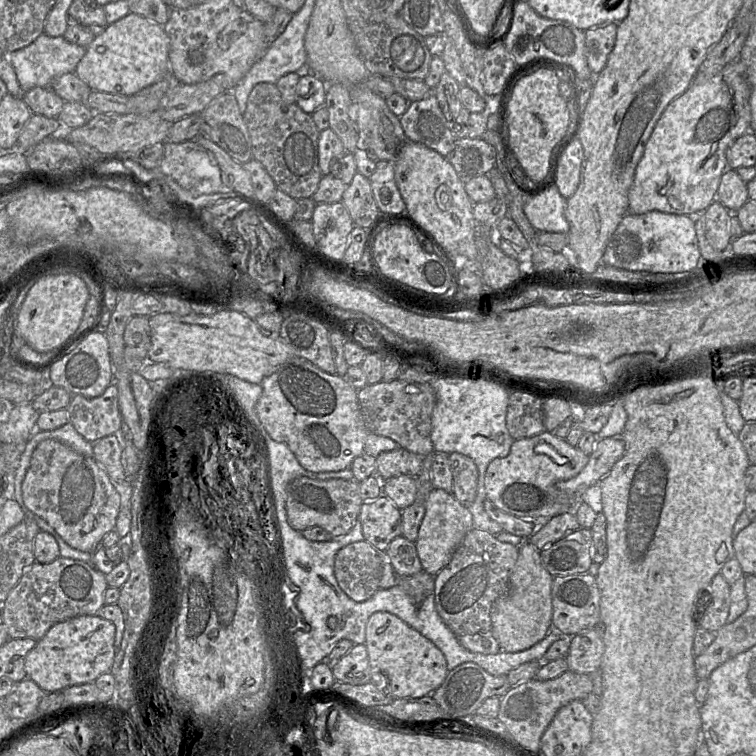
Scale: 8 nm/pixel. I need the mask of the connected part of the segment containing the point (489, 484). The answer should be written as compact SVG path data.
M546 430L532 437L516 439L506 457L496 458L488 465L484 476L486 499L506 513L540 525L556 515L574 511L578 499L570 499L557 490L555 484L578 475L588 461L589 455L577 446Z

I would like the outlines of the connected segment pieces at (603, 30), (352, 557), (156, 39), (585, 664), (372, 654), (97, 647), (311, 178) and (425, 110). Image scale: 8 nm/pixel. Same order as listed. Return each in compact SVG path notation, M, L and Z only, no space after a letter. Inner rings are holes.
M609 23L585 31L585 57L592 74L605 67L617 35L618 24Z
M365 540L340 549L334 562L339 587L352 600L363 602L380 589L383 553Z
M130 12L94 37L74 73L92 91L135 95L170 73L169 50L170 39L163 26Z
M595 628L581 631L569 638L566 655L568 670L580 674L593 674L600 670L604 642Z
M388 612L370 616L364 645L371 667L371 682L387 697L418 699L431 695L447 676L443 653L429 639Z
M81 615L56 623L27 654L25 659L27 678L34 681L45 693L63 691L73 685L94 682L100 675L110 672L112 668L116 654L115 633L115 625L98 615Z
M263 82L252 89L243 117L251 139L253 159L264 166L275 182L277 189L296 200L312 198L323 176L319 167L320 131L312 118L312 114L304 112L296 103L286 104L276 85Z
M434 90L422 100L410 102L399 119L409 141L423 144L444 157L453 149L455 139Z

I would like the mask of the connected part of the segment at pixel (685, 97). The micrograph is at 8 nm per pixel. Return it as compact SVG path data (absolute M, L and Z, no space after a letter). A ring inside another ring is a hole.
M739 60L723 68L703 84L691 84L663 111L648 139L637 164L628 192L628 213L641 215L650 211L696 216L717 199L721 177L727 167L726 150L740 136L750 131L751 86L745 75L745 65Z

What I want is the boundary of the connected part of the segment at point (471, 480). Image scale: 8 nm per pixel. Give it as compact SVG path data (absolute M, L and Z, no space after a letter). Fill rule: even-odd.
M458 452L449 454L449 465L453 478L452 494L469 507L477 494L478 468L470 457Z

